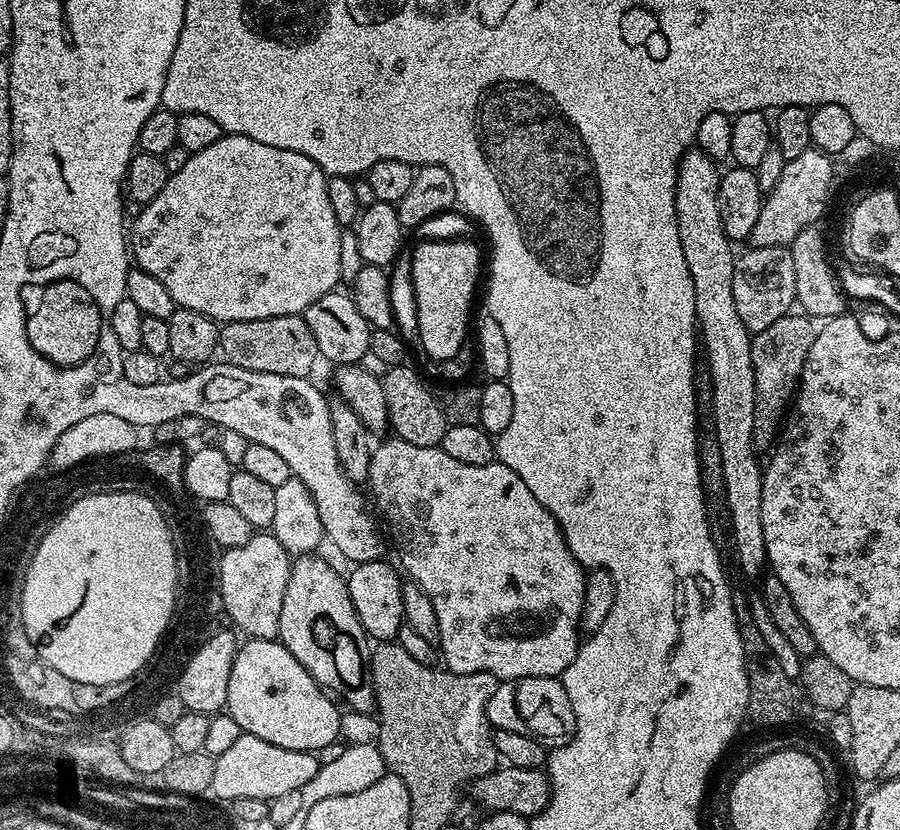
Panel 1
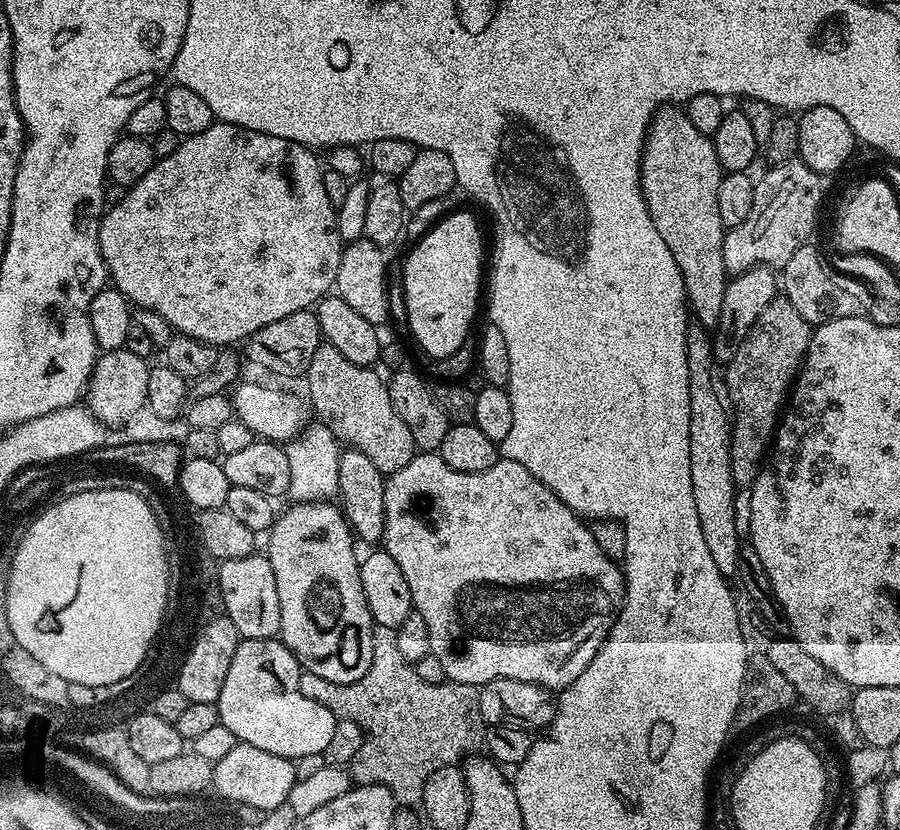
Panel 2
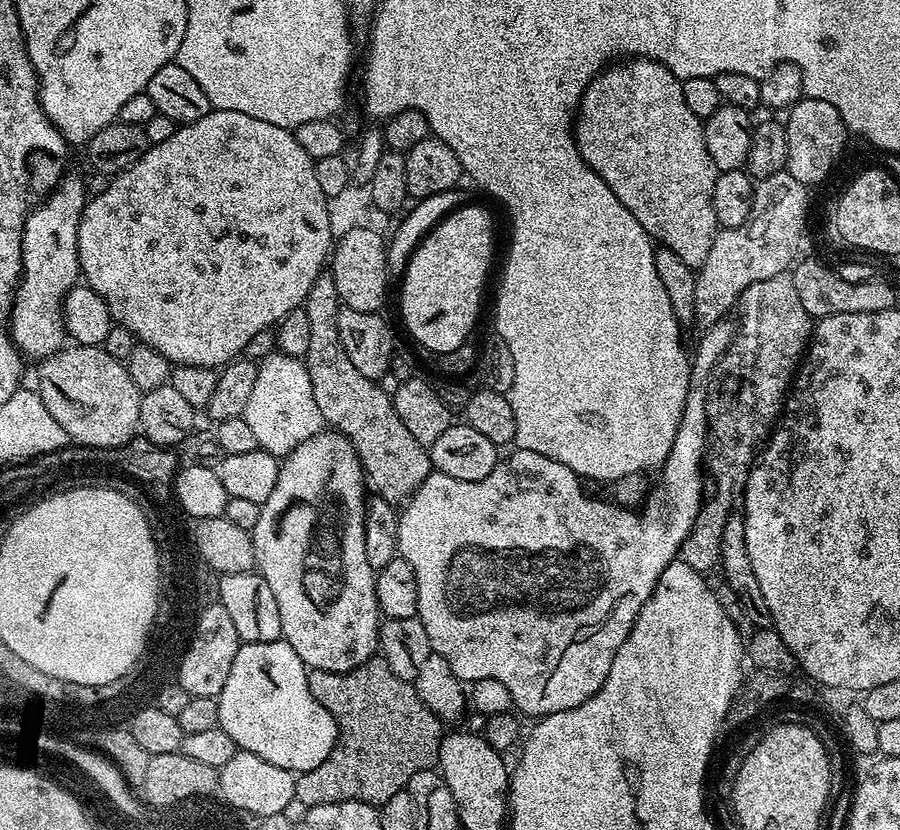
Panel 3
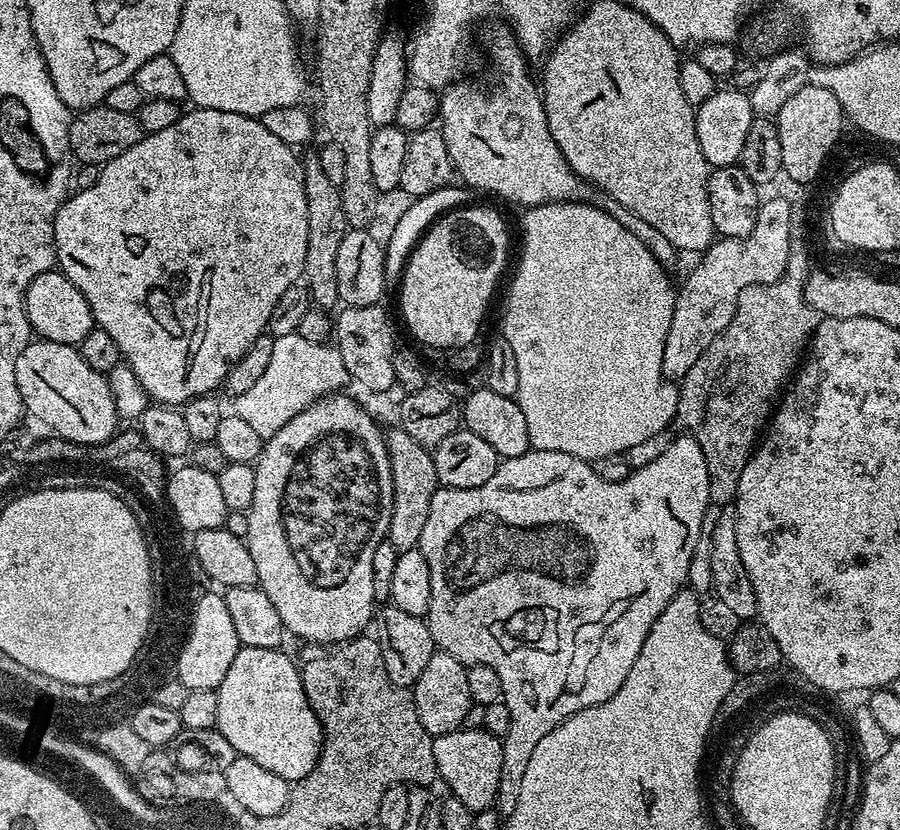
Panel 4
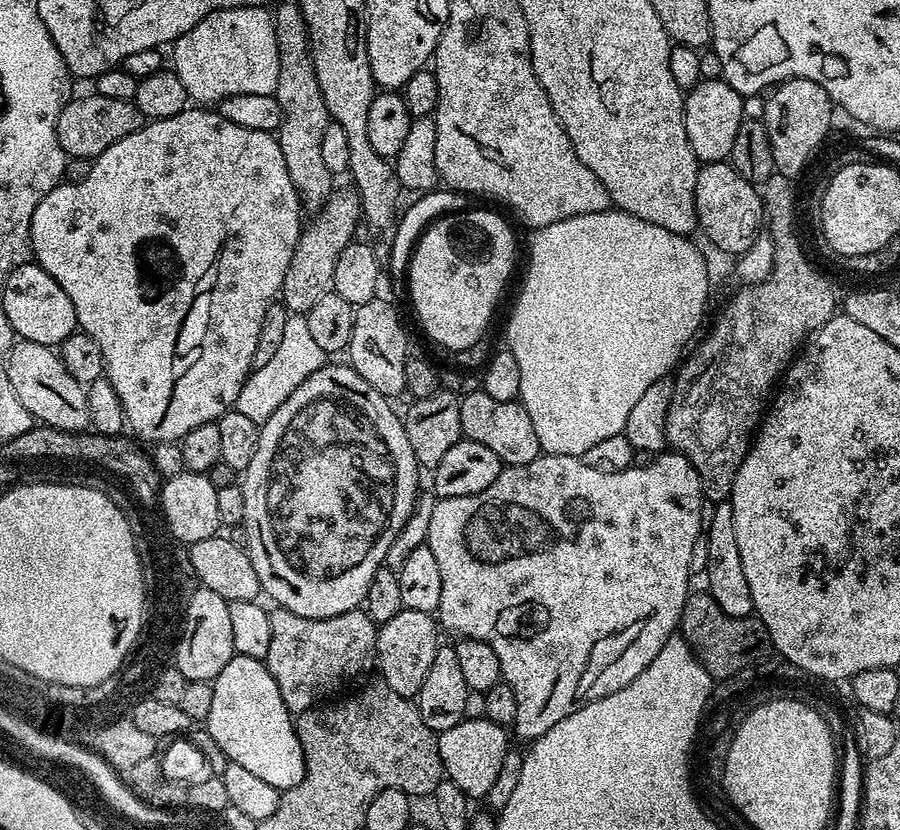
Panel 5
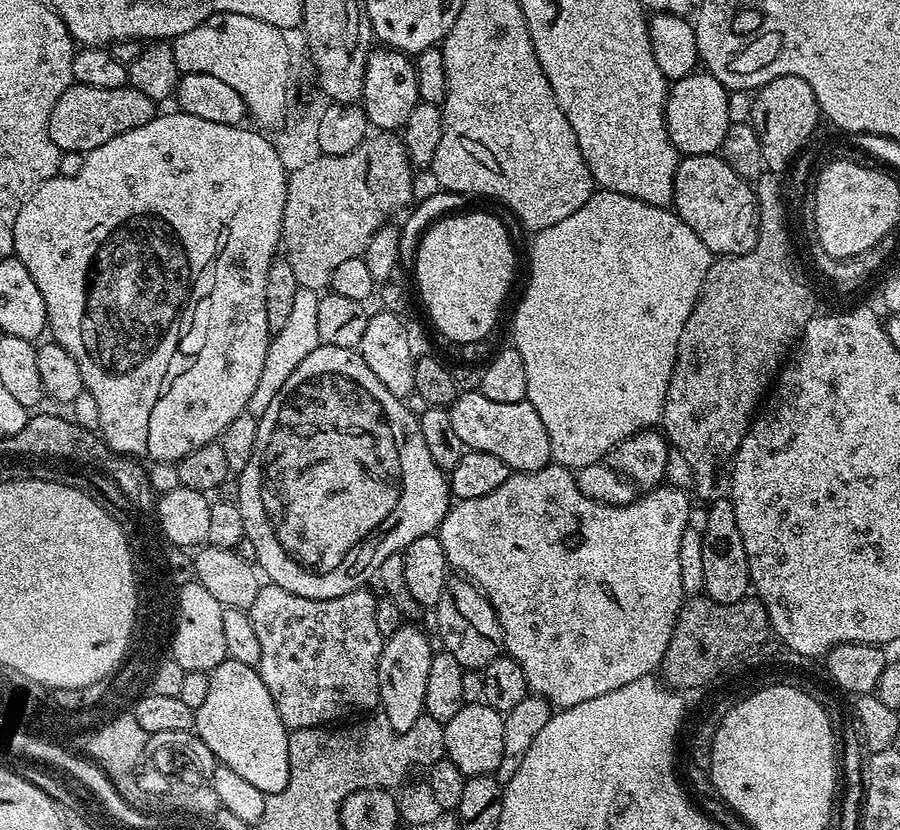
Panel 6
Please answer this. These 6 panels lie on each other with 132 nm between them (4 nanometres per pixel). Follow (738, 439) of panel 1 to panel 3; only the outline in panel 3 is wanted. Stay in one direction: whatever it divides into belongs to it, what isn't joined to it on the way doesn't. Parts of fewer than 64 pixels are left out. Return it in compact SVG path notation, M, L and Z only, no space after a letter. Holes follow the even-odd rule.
M628 58L623 62L609 63L604 71L599 72L591 80L588 89L580 95L580 107L576 109L574 117L574 135L580 157L600 175L602 182L606 182L606 186L610 186L610 190L614 190L614 198L618 198L618 202L622 202L622 206L626 206L626 210L630 210L630 214L634 214L634 218L638 218L638 222L647 230L653 241L657 245L674 250L674 254L678 254L678 258L682 258L682 262L686 262L686 266L690 266L693 270L700 269L702 262L706 262L706 254L710 254L710 246L718 231L714 214L714 182L718 173L714 166L714 158L710 158L710 150L706 150L704 125L686 107L686 98L682 98L681 80L659 60Z

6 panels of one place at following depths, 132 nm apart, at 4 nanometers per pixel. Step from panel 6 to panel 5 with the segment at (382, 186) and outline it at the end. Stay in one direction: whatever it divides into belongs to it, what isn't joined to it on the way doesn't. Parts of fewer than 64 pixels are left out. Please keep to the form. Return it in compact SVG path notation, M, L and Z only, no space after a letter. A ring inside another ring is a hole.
M337 193L311 220L300 233L281 288L281 303L293 315L306 314L322 294L331 291L337 260L342 250L353 241L356 226L360 224L359 199L355 195Z

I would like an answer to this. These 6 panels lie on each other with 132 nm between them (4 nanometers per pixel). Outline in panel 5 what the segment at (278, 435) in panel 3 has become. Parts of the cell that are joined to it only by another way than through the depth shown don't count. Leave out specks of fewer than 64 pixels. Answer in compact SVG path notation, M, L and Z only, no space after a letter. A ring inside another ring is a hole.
M289 315L278 351L271 356L270 362L266 362L266 366L249 375L236 399L235 411L246 414L246 418L251 418L255 424L265 424L270 414L274 414L274 410L278 410L278 406L282 406L282 402L286 402L286 398L290 398L290 394L294 394L294 390L298 390L298 386L302 386L302 382L306 382L306 378L324 367L325 363L326 354L310 334L307 315Z

